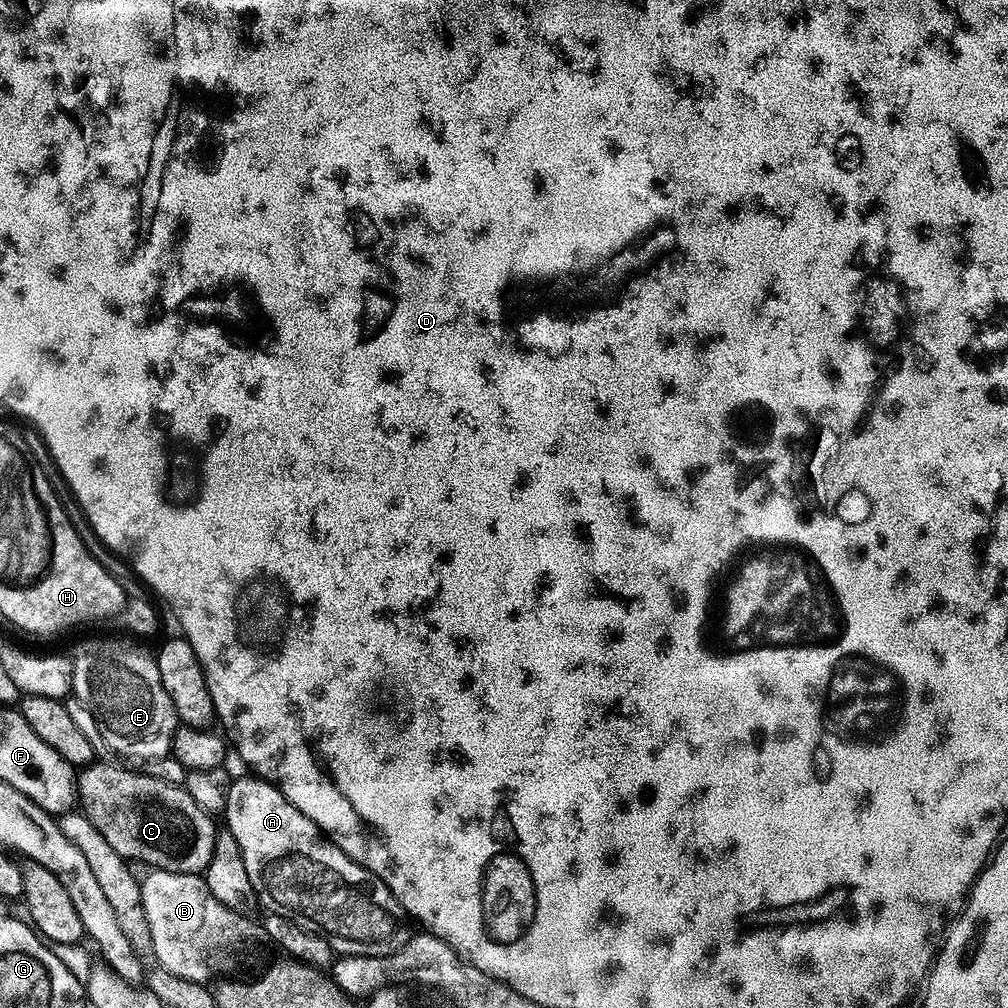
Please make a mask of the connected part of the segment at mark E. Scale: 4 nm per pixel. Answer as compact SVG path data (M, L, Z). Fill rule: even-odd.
M127 639L92 640L72 660L72 690L76 696L94 714L98 734L102 734L105 749L117 752L120 756L133 756L136 760L147 762L167 756L172 750L172 739L178 727L178 717L166 686L162 686L162 674L158 674L156 657L150 651L143 652L135 648Z

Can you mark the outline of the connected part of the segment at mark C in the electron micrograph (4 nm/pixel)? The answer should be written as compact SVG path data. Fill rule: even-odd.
M100 763L87 765L76 778L79 807L94 830L129 862L141 860L161 872L203 873L214 854L215 819L181 785L162 782L143 771L131 772L120 764Z

